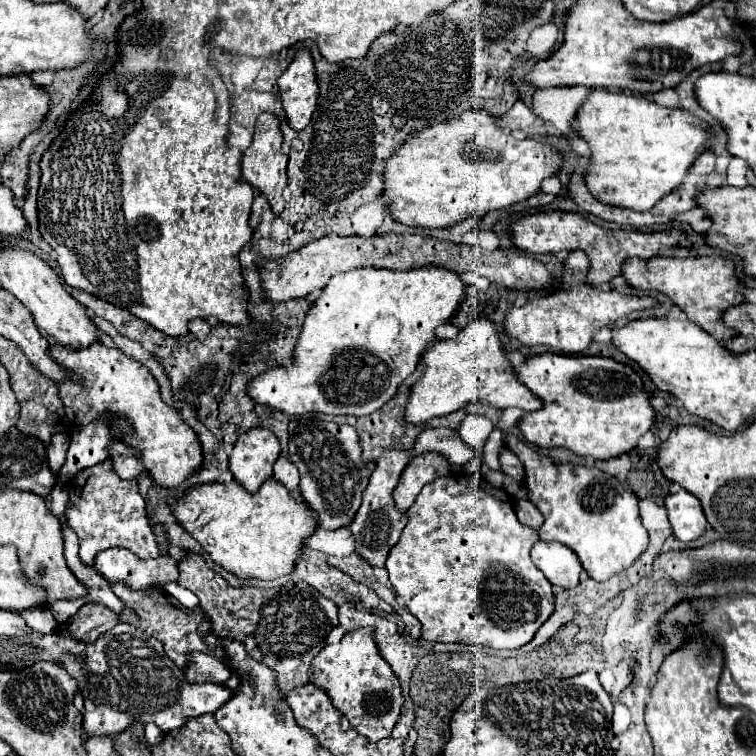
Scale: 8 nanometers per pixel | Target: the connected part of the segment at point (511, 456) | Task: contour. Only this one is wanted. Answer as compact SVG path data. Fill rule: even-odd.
M502 448L502 450L500 450L500 464L502 464L504 474L512 476L512 478L518 480L518 482L524 480L524 466L522 466L522 462L516 458L516 454L510 452L508 448Z

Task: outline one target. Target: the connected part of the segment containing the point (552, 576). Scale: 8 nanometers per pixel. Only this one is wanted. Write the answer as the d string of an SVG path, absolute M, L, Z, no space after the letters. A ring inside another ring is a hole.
M538 542L532 548L532 562L542 570L542 574L560 588L576 588L582 564L578 556L564 544L558 542Z

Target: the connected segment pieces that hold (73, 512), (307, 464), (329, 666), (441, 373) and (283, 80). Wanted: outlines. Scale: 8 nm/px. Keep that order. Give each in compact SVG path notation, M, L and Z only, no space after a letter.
M110 460L82 470L74 480L70 480L68 492L70 502L66 508L66 518L80 538L80 558L86 566L94 566L94 556L110 546L128 548L138 558L162 556L156 536L148 526L148 514L144 498L138 492L138 482L118 478L110 466Z
M300 420L290 436L290 442L294 450L288 454L288 458L300 470L300 492L306 504L318 512L318 528L336 530L350 526L370 478L370 472L360 458L362 448L358 446L356 430L348 424Z
M370 628L348 632L338 644L326 646L314 658L308 674L310 682L330 696L334 708L346 714L354 730L358 730L370 742L378 742L390 736L400 716L404 698L398 678L394 676L388 662L378 654L378 648L374 646L372 632L374 630Z
M486 318L474 320L452 340L434 342L434 346L422 354L420 364L424 366L424 372L412 384L410 402L404 412L404 420L410 424L424 424L436 416L452 414L468 402L490 404L500 410L508 406L516 406L526 412L540 408L540 400L512 374L512 364L504 356L500 332L496 324Z
M302 48L286 68L286 72L278 78L278 88L290 128L304 130L318 100L314 62L308 48Z

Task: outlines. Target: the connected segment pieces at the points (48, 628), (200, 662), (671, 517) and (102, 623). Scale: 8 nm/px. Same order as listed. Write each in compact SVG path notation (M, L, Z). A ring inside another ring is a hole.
M34 608L34 610L26 610L24 612L24 620L26 624L36 630L36 632L42 632L42 634L50 634L56 630L56 620L54 616L46 610L46 608Z
M202 652L190 654L188 660L190 660L190 664L188 664L186 676L192 682L218 682L218 684L224 684L232 674L218 658L202 654Z
M686 490L670 494L664 498L664 508L668 512L668 522L674 536L682 542L692 542L706 530L706 518L700 500Z
M84 604L74 618L66 622L62 634L70 634L82 642L94 642L102 632L118 624L118 614L114 614L104 604Z

